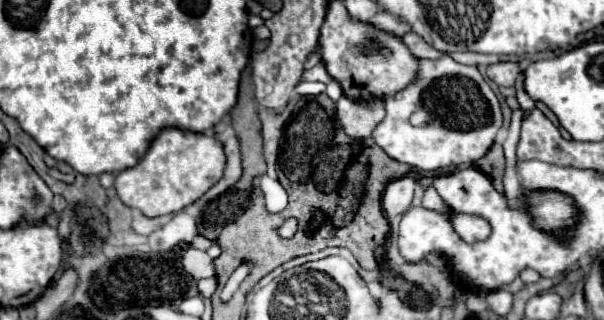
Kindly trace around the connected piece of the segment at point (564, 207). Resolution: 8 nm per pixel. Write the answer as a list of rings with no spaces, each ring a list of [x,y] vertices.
[[[543,191],[543,193],[529,193],[527,205],[531,209],[531,217],[535,225],[541,229],[565,229],[575,225],[577,209],[571,197],[563,197],[559,191]]]

